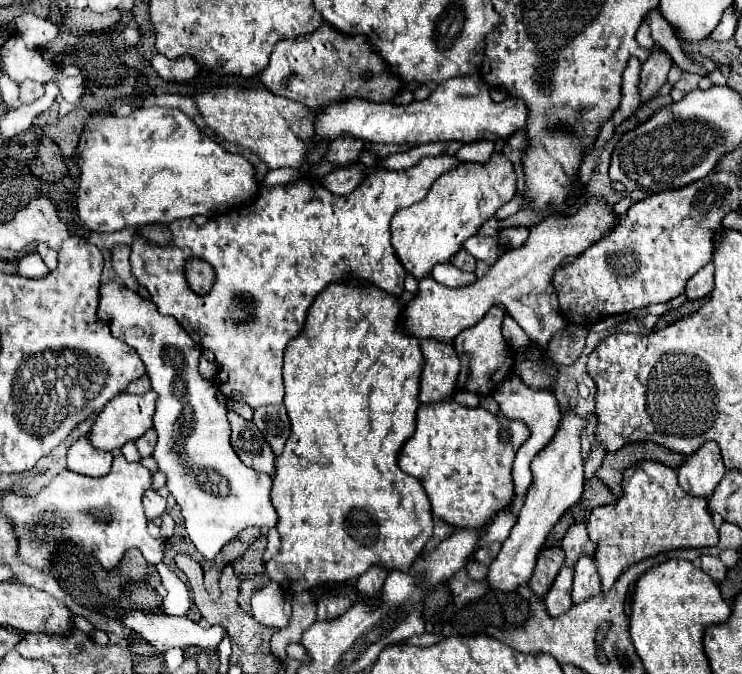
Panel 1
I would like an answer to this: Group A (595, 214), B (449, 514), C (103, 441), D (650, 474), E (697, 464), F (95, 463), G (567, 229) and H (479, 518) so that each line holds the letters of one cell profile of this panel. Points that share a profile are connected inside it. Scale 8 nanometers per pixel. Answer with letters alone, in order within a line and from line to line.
A G
B H
C
D
E
F

